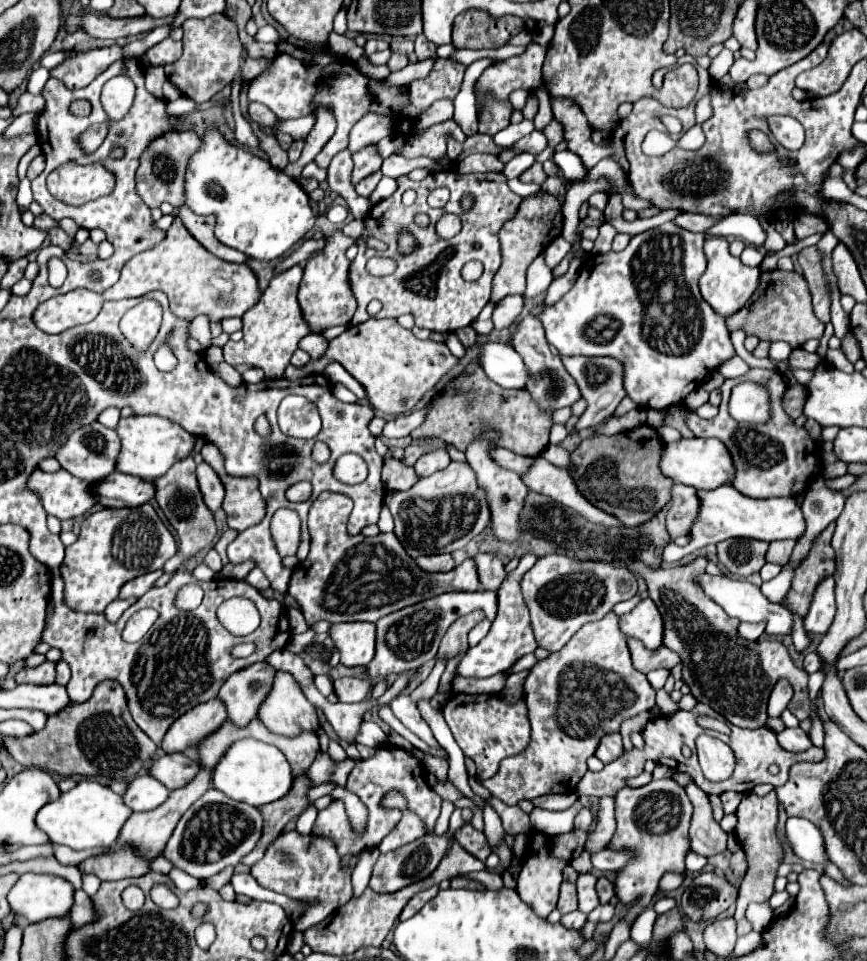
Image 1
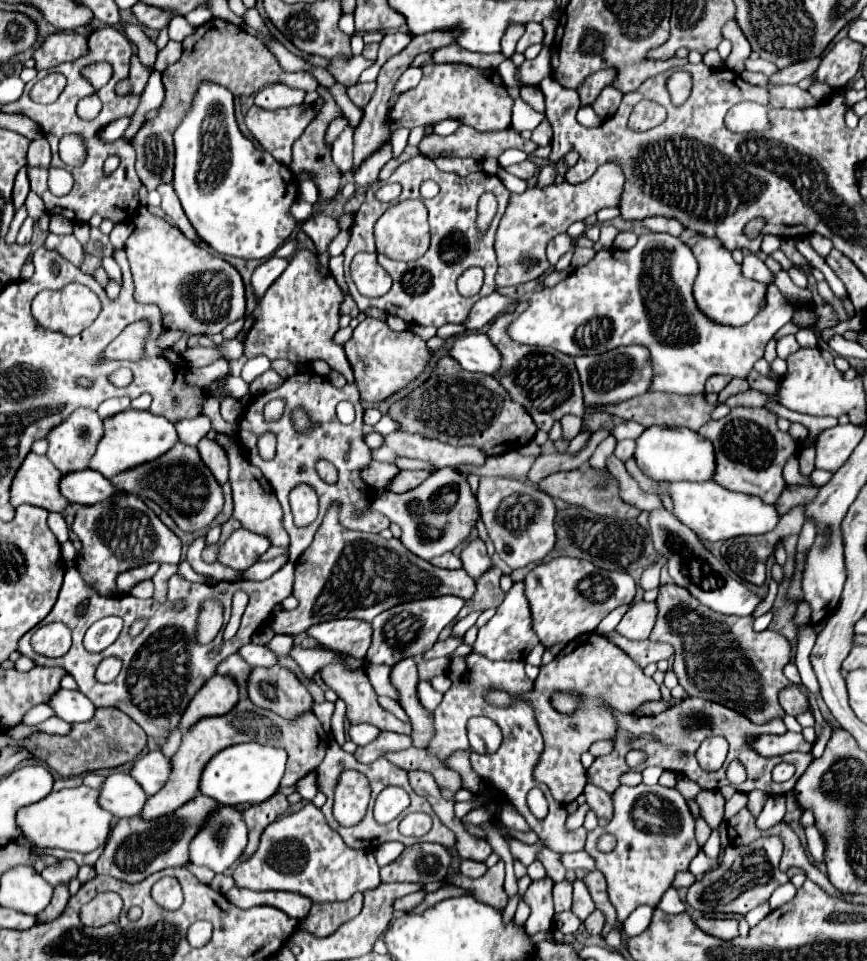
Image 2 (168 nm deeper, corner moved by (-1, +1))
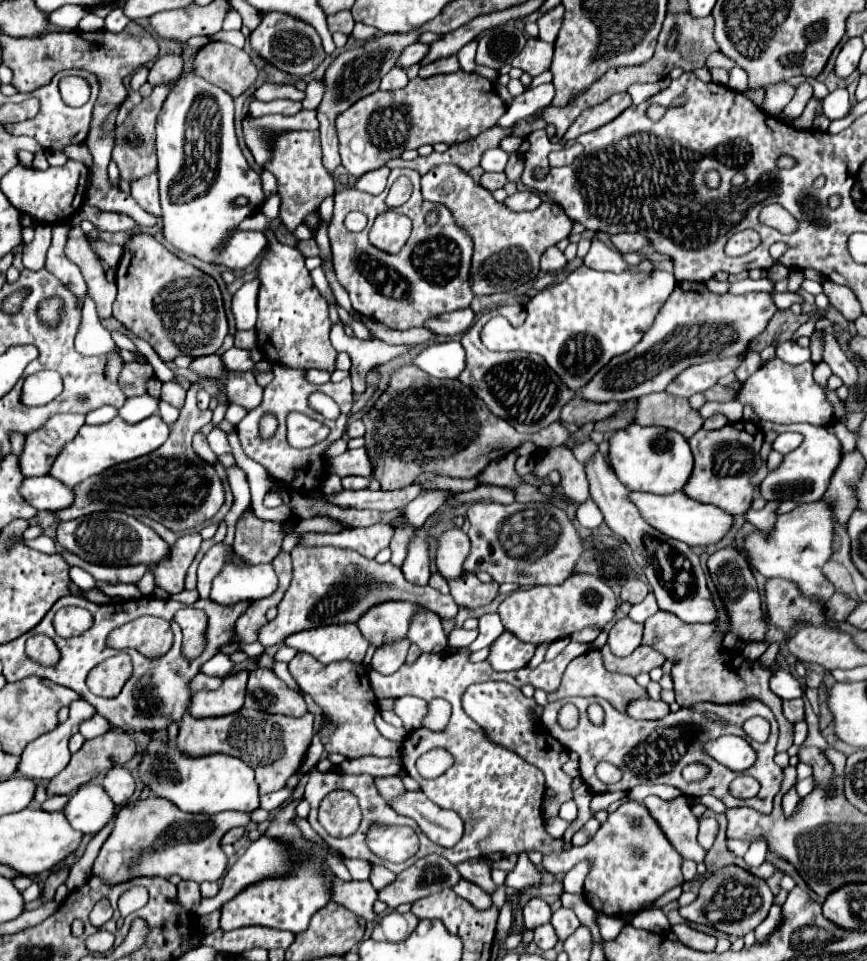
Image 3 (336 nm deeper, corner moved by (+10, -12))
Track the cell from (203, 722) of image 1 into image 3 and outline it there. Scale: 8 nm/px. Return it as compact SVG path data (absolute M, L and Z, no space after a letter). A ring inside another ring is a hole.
M239 671L235 675L225 677L223 685L215 691L193 693L191 705L189 705L191 717L197 717L197 719L223 717L239 711L245 697L245 683L247 683L247 671Z

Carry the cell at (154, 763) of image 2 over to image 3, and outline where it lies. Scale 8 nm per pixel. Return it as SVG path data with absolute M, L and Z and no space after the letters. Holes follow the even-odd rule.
M113 767L107 771L105 781L103 781L103 789L111 795L111 799L115 801L115 805L123 805L131 799L131 795L137 789L137 781L131 775L129 769L125 767Z

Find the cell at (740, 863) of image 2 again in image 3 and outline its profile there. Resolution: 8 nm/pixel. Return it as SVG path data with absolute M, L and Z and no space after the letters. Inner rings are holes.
M727 865L703 881L697 899L685 907L679 907L679 915L687 921L711 925L729 935L747 935L767 917L771 903L773 893L765 879L755 877L739 865Z

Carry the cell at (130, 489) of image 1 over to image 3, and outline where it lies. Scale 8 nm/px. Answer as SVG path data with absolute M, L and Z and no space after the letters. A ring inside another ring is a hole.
M51 475L25 479L21 493L39 511L41 509L47 509L47 511L67 509L75 501L73 489L69 489L67 485L63 485L59 479Z

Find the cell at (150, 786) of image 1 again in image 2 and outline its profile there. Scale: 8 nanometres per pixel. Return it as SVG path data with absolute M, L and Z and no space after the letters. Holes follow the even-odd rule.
M122 772L110 774L102 782L98 794L100 794L98 796L100 808L106 808L116 818L136 816L144 808L144 802L148 798L144 790L128 774Z

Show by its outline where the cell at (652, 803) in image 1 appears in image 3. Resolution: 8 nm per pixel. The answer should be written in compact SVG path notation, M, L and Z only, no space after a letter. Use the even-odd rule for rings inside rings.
M627 801L613 811L589 843L581 847L573 845L569 851L543 857L541 869L549 873L567 873L583 859L593 861L593 867L585 877L585 897L595 911L611 917L639 913L663 893L683 883L683 855L671 845L649 809L639 801ZM637 851L641 851L641 855L637 855Z

